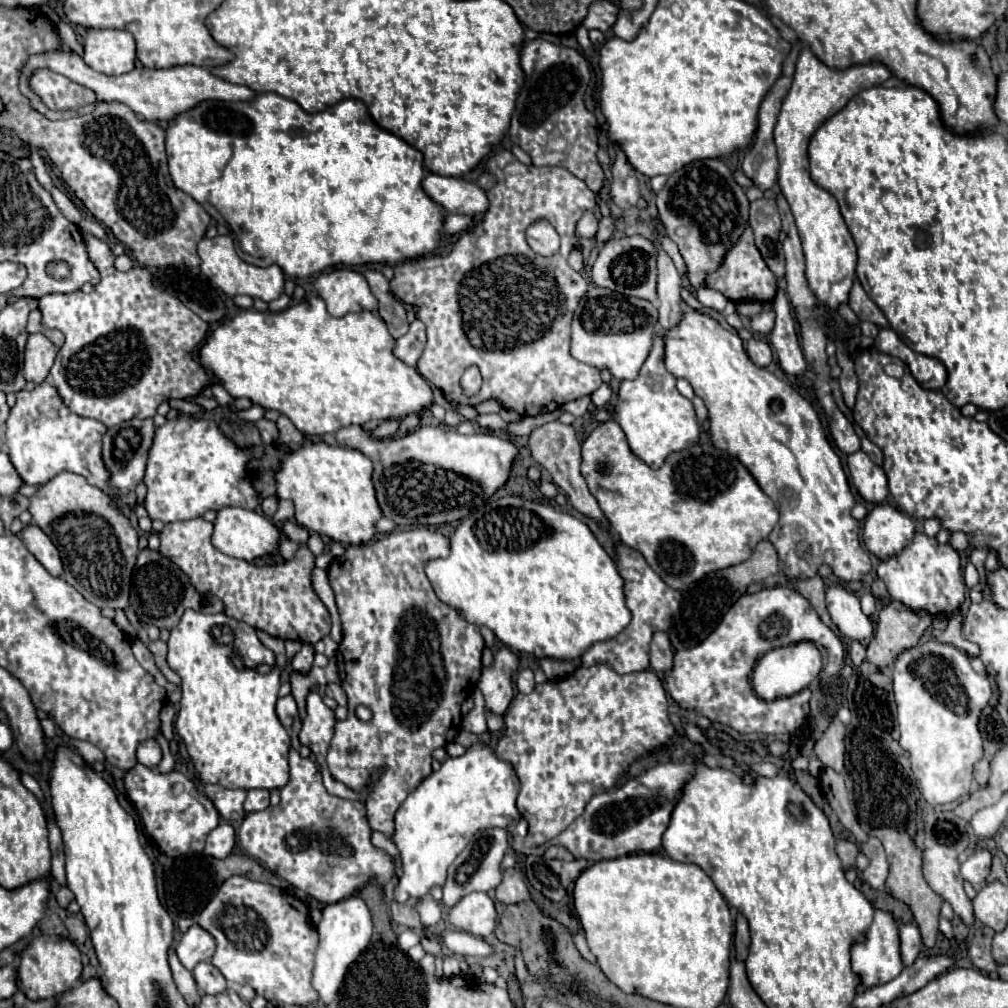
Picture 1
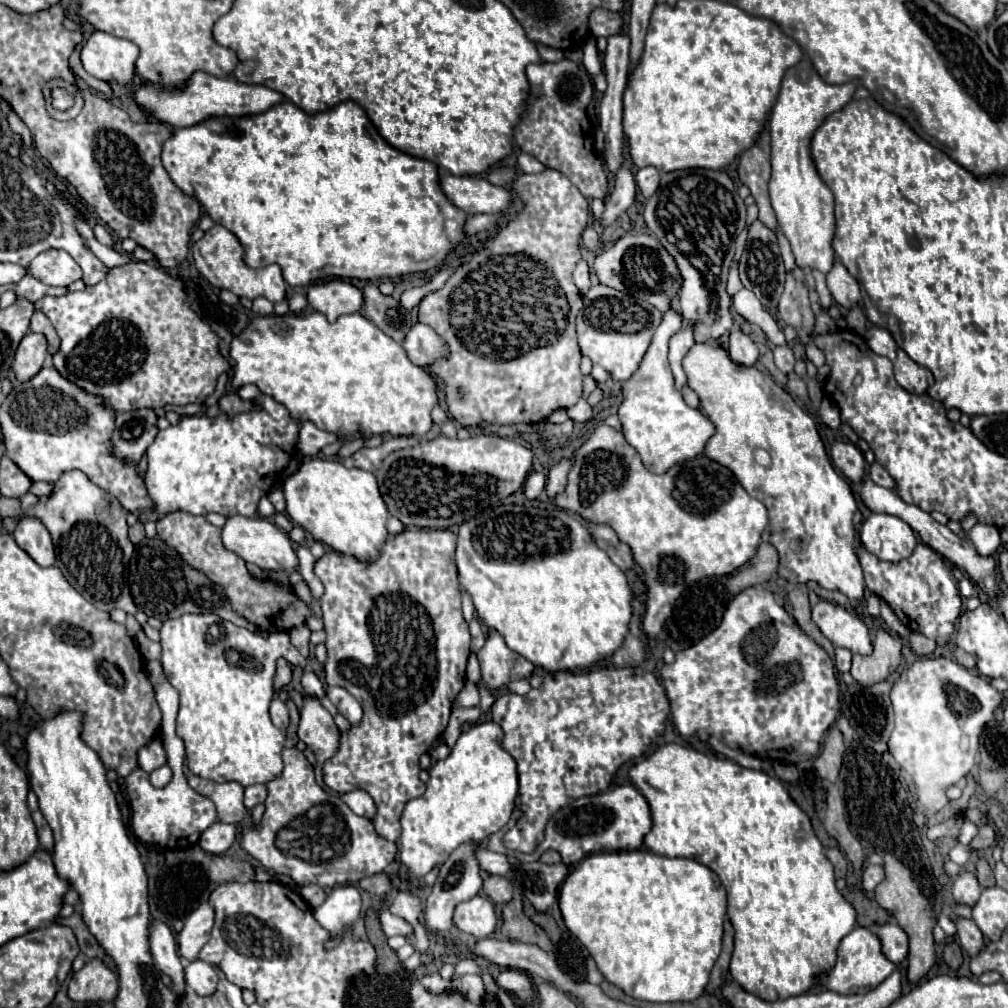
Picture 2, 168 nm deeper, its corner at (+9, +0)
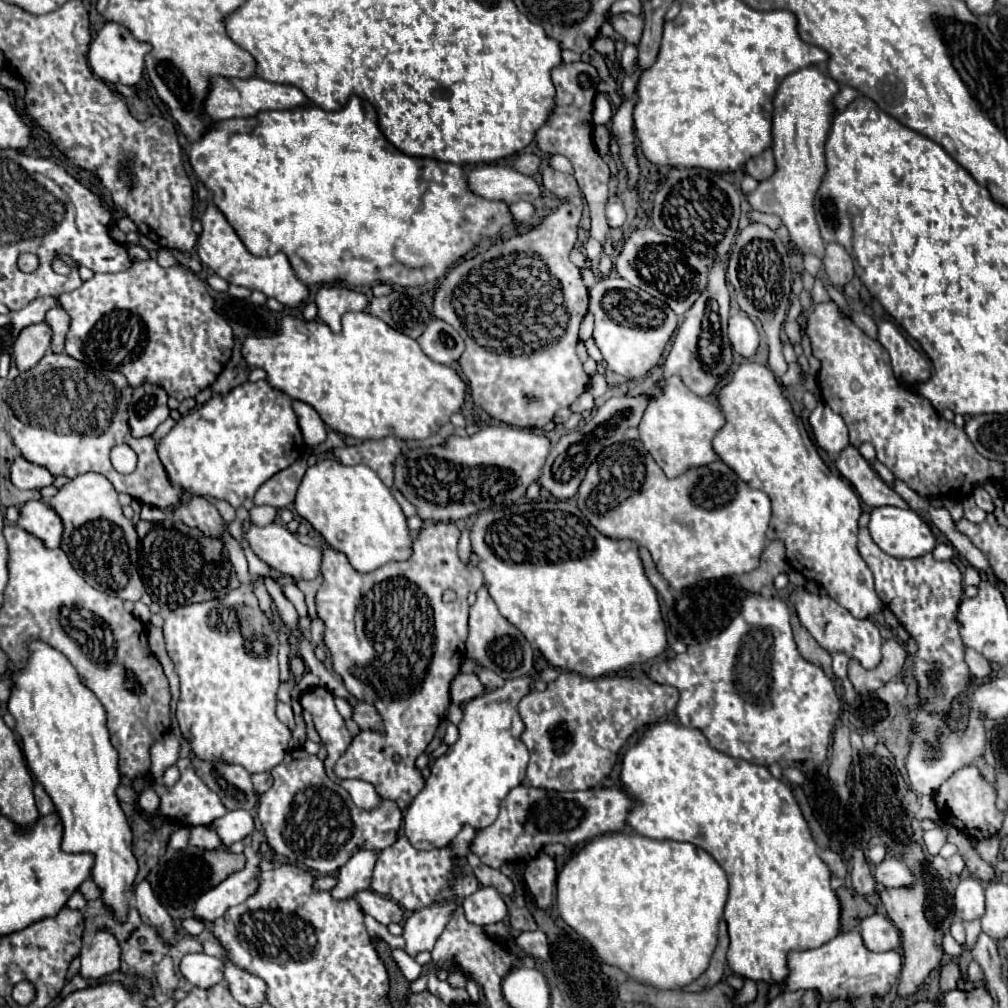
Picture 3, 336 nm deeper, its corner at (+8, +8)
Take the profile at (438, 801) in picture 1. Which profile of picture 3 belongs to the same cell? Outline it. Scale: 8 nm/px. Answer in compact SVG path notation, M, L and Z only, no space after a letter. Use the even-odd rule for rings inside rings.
M535 662L535 668L529 674L525 674L525 678L505 680L505 684L495 690L485 688L479 696L471 698L463 706L463 720L459 724L459 740L453 746L449 746L449 750L441 758L435 760L435 764L431 766L431 776L425 782L425 788L409 804L407 814L403 818L405 834L415 848L419 850L441 848L441 846L447 846L465 824L471 824L475 830L479 830L495 822L501 800L509 794L513 786L519 786L521 780L525 778L529 752L527 752L527 746L521 742L525 724L521 722L517 702L521 702L521 698L531 692L531 680L535 676L537 676L537 662Z

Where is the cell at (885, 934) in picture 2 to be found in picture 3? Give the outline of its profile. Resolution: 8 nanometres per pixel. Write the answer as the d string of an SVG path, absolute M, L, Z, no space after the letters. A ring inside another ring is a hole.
M883 914L867 916L859 922L859 932L863 936L865 946L873 952L887 952L895 950L899 946L899 930L893 926L893 922Z

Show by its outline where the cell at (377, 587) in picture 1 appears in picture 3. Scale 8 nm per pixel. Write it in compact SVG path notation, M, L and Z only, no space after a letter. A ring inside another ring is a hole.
M453 522L425 526L417 540L413 540L413 556L409 560L389 562L369 574L355 572L345 554L331 548L323 550L321 574L325 580L315 596L315 604L317 616L325 624L325 648L329 650L333 670L343 678L347 690L359 700L373 704L385 724L385 734L367 730L355 736L345 756L341 756L341 760L335 764L335 774L339 778L357 778L373 784L381 800L393 800L399 804L399 808L407 808L425 786L421 772L415 768L415 758L423 754L427 744L433 740L451 704L449 684L459 672L465 656L469 612L467 578L473 578L473 572L479 572L479 568L463 564L457 554ZM447 588L457 592L455 604L443 604L441 594ZM393 756L401 756L401 760L395 762Z

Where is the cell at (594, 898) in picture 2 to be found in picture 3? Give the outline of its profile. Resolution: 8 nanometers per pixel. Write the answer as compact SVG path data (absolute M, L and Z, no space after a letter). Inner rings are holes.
M611 832L611 834L601 834L601 836L593 838L577 854L573 854L573 858L563 866L563 870L557 876L556 892L557 910L563 918L563 922L569 924L581 938L589 940L605 964L617 966L617 968L625 970L629 976L633 976L635 980L649 984L649 986L655 986L659 990L677 990L677 988L691 984L707 970L711 954L717 946L717 924L723 918L723 908L727 902L729 886L727 886L727 876L725 876L723 868L713 860L713 856L707 854L705 850L693 846L691 842L655 840L655 838L647 838L647 836L639 836L639 834Z

